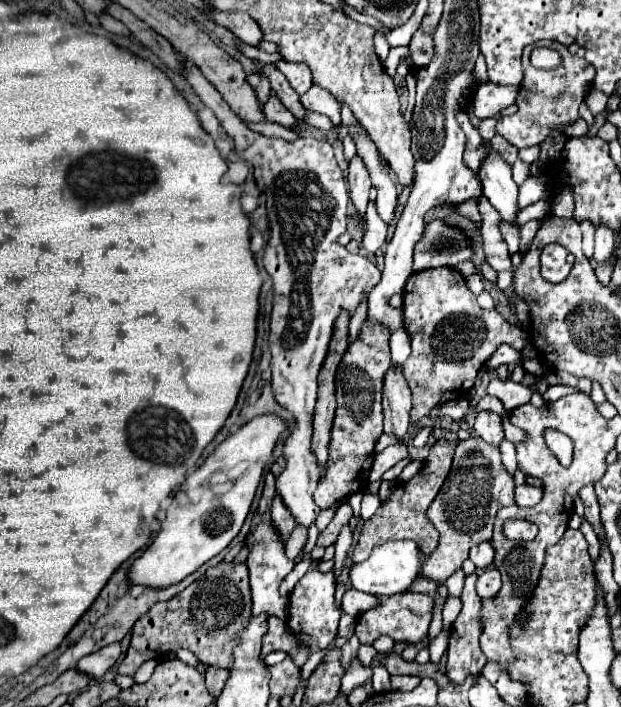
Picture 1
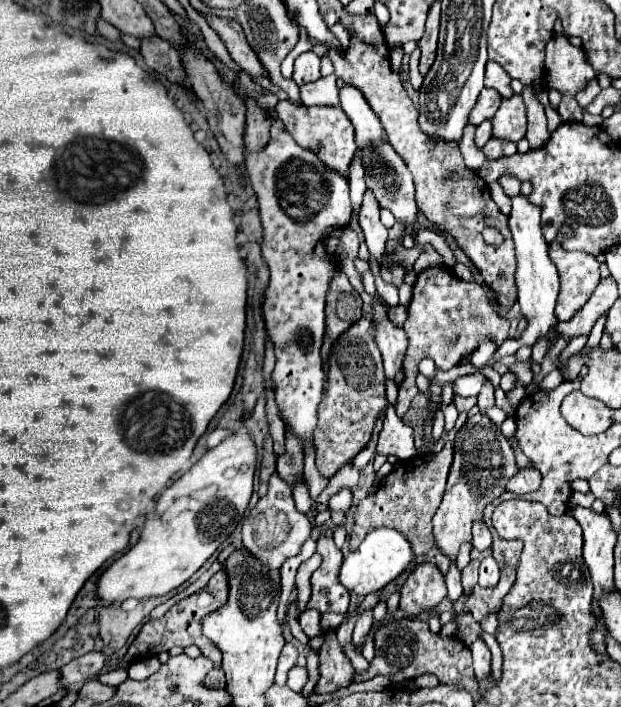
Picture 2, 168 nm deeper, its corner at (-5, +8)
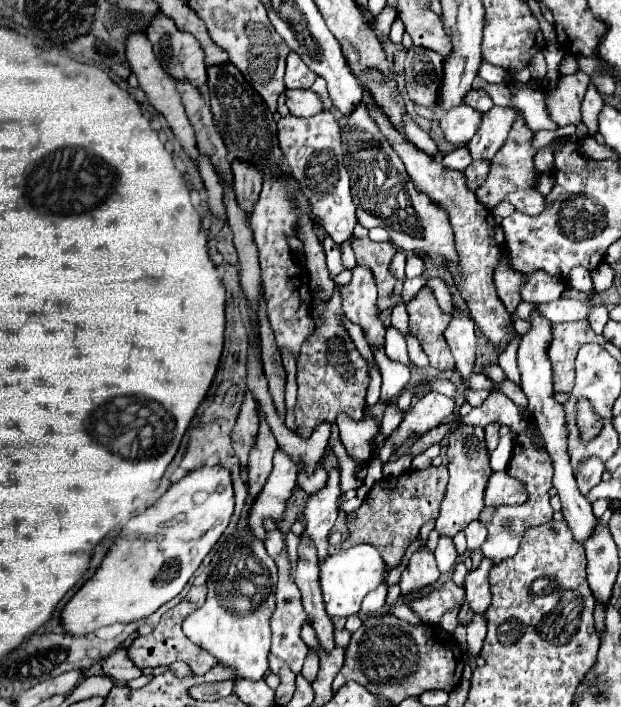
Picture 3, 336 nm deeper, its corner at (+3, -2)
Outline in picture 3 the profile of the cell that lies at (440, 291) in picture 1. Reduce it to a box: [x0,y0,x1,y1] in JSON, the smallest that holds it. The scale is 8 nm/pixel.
[405,286,455,370]

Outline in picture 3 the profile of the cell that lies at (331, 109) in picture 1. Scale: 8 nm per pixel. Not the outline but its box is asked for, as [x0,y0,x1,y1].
[287,90,321,116]

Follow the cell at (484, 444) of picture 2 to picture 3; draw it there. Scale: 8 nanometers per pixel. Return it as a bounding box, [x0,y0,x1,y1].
[435,424,493,538]

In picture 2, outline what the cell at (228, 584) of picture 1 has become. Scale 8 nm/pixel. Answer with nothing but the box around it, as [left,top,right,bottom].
[125,570,229,668]

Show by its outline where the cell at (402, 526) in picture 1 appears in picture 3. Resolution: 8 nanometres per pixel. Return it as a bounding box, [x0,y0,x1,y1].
[343,464,447,568]

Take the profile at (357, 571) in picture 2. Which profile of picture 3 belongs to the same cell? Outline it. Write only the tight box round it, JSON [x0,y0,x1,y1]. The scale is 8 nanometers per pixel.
[321,544,387,618]

